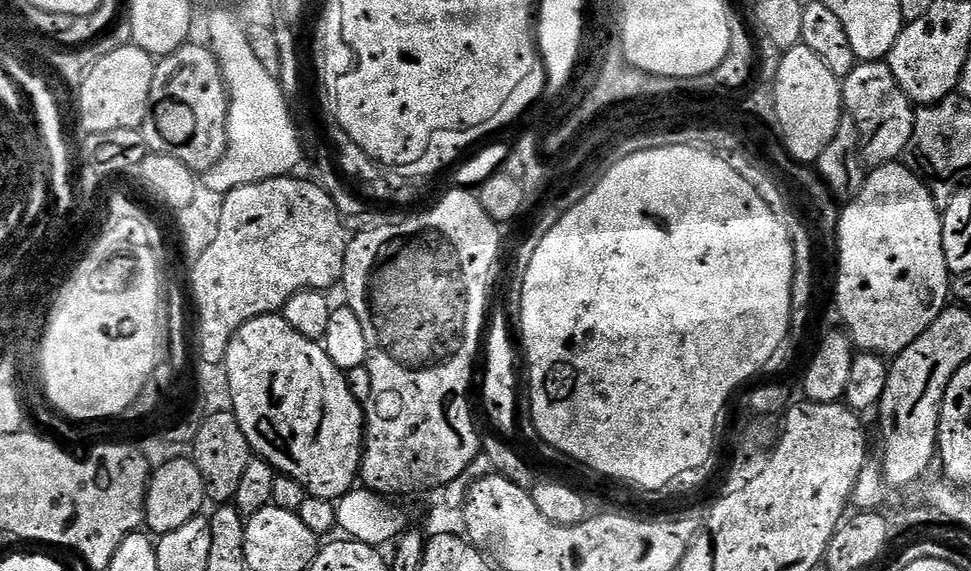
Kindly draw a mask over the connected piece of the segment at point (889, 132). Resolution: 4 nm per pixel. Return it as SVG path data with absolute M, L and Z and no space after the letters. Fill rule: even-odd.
M860 62L857 63L850 74L843 77L842 91L844 93L844 107L847 115L854 118L858 126L858 138L860 139L860 158L869 169L881 168L884 164L899 161L903 157L906 146L910 142L910 134L914 134L914 111L913 101L898 86L894 74L887 62Z

